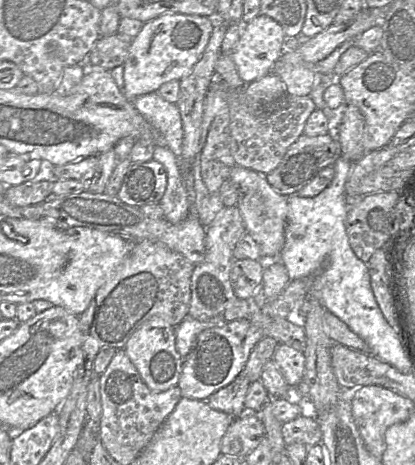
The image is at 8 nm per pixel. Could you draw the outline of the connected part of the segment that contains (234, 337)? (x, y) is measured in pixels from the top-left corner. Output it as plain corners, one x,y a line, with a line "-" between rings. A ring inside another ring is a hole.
248,319
222,321
204,329
194,339
182,362
178,381
184,398
206,400
211,394
229,385
239,374
256,344
264,338
263,328

